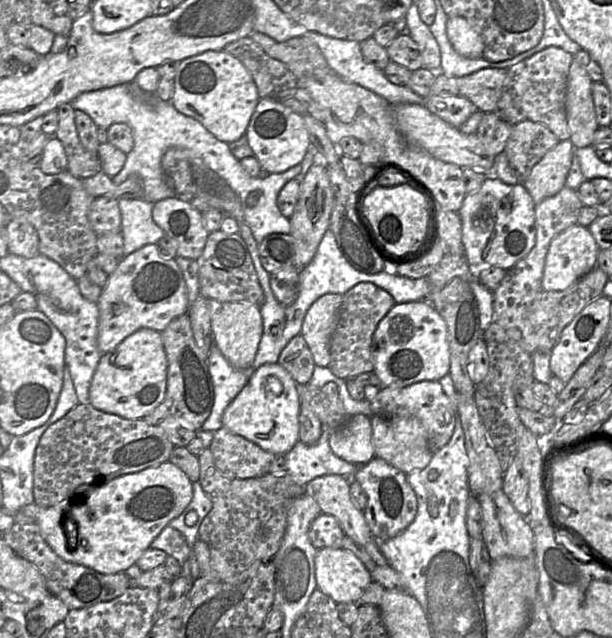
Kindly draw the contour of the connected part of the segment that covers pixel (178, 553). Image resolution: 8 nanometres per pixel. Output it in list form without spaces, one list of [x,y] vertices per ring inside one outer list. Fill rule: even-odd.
[[[166,526],[152,541],[150,547],[163,550],[175,558],[181,567],[180,576],[188,578],[193,583],[201,576],[194,548],[191,551],[186,539],[178,530]]]

